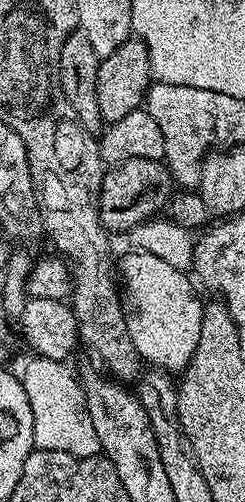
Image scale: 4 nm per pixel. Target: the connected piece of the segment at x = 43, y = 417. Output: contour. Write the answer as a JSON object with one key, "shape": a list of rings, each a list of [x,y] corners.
{"shape":[[[32,356],[31,362],[21,372],[25,395],[30,399],[33,417],[33,435],[37,449],[65,449],[74,457],[94,457],[97,442],[93,423],[87,414],[83,387],[78,376],[74,377],[64,362]]]}

